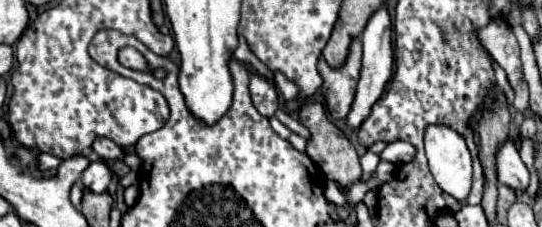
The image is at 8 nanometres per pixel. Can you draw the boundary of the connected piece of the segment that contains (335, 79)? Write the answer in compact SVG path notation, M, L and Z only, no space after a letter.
M353 38L349 46L349 54L343 66L331 68L325 60L319 60L317 70L323 78L321 92L325 96L325 104L329 114L339 120L347 118L353 98L355 98L355 88L359 82L359 70L361 70L361 38Z

